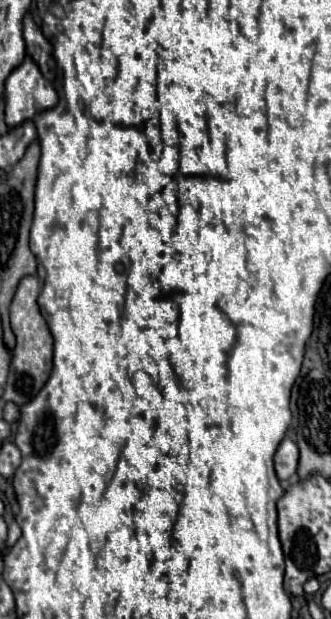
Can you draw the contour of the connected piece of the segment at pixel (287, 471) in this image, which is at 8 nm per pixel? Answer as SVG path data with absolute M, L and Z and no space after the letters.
M284 438L276 450L276 456L274 456L274 468L276 468L280 482L286 482L296 476L298 458L300 458L300 454L298 454L296 442L292 442L290 438Z

